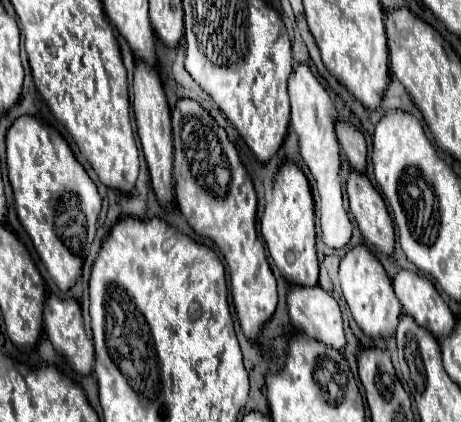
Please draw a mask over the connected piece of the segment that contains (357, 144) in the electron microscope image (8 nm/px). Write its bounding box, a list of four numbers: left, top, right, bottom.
[335,122,367,174]

